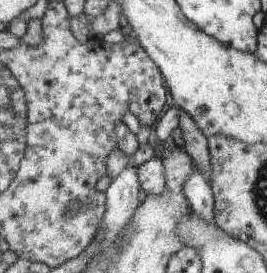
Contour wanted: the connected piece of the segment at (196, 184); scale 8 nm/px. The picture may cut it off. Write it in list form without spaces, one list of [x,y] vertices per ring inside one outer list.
[[[198,170],[186,181],[185,193],[192,212],[209,225],[215,224],[214,197],[211,195],[210,182]]]

